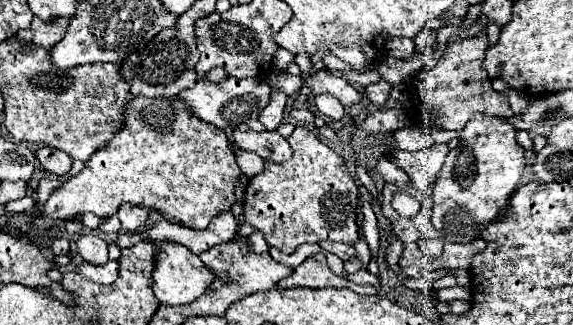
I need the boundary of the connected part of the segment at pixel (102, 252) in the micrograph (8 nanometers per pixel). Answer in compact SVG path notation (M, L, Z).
M82 235L76 241L78 255L92 265L104 265L108 261L108 245L98 235Z

